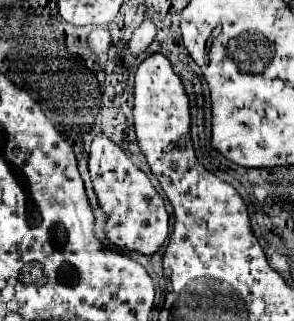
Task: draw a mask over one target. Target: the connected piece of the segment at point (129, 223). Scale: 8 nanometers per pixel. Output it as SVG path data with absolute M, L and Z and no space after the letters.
M105 135L95 137L91 143L89 173L99 207L105 215L105 239L125 253L141 253L147 257L157 253L169 237L169 213L163 197L155 191L149 177L123 153L117 143L109 141Z

